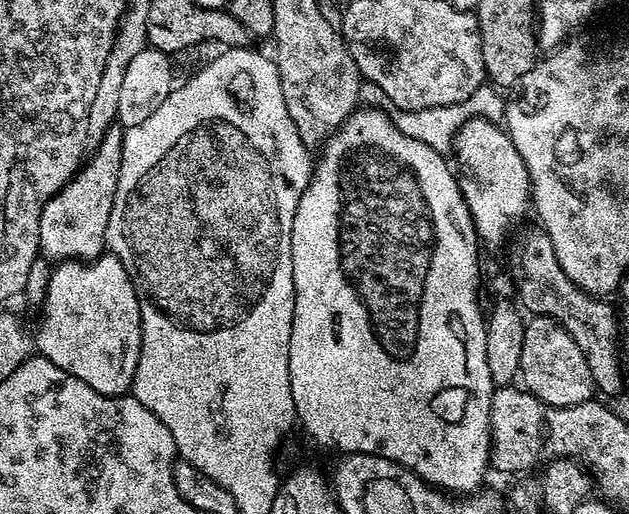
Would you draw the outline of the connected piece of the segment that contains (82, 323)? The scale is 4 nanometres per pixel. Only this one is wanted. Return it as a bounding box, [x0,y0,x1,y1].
[36,252,142,396]

